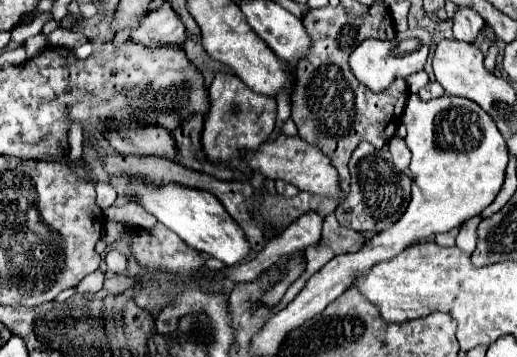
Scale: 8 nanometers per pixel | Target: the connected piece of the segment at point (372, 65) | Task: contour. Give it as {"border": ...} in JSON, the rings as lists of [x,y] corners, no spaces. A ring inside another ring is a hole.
{"border":[[[408,29],[404,33],[398,33],[394,39],[390,41],[380,41],[380,39],[366,39],[362,41],[350,55],[348,59],[348,65],[354,73],[354,77],[366,85],[370,91],[374,93],[380,93],[384,89],[388,89],[388,85],[392,85],[396,79],[406,79],[410,77],[412,73],[418,73],[424,69],[424,63],[426,63],[426,57],[428,57],[428,49],[430,49],[430,43],[432,43],[432,37],[422,31],[422,29]],[[406,39],[416,39],[418,41],[418,47],[414,51],[408,51],[408,53],[400,53],[398,51],[398,45]]]}

